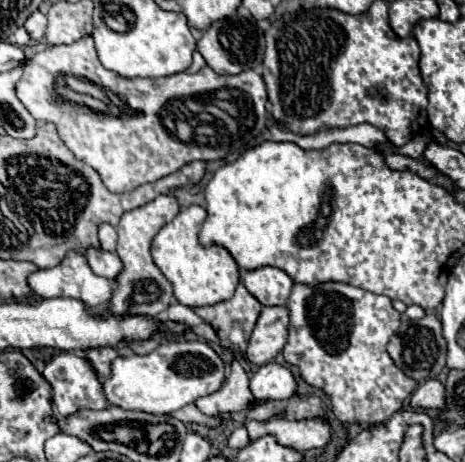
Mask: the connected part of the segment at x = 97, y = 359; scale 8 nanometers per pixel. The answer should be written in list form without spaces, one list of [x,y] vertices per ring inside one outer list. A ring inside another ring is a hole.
[[[92,348],[92,350],[86,350],[86,358],[92,362],[92,366],[98,372],[100,380],[106,380],[110,376],[110,362],[114,358],[118,358],[118,356],[120,354],[114,348]]]

